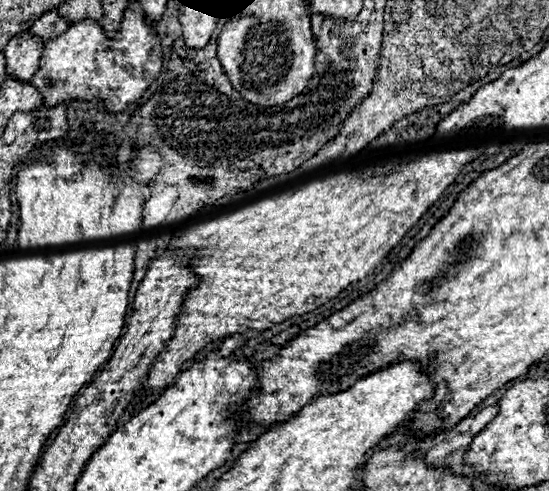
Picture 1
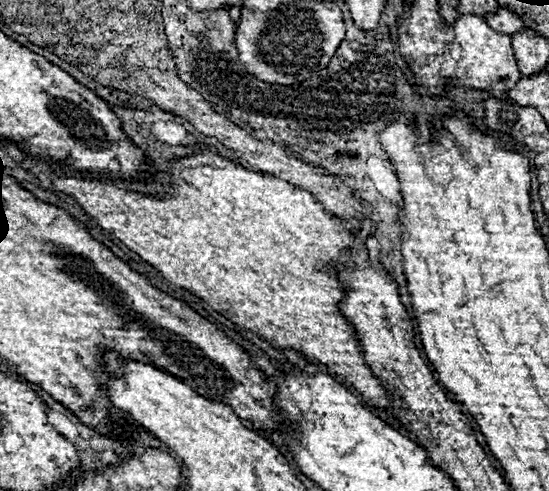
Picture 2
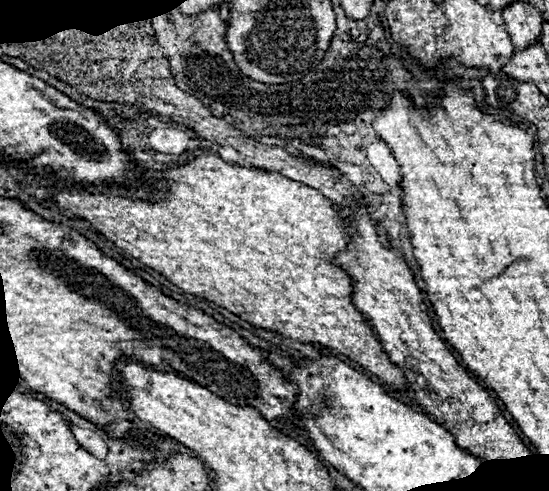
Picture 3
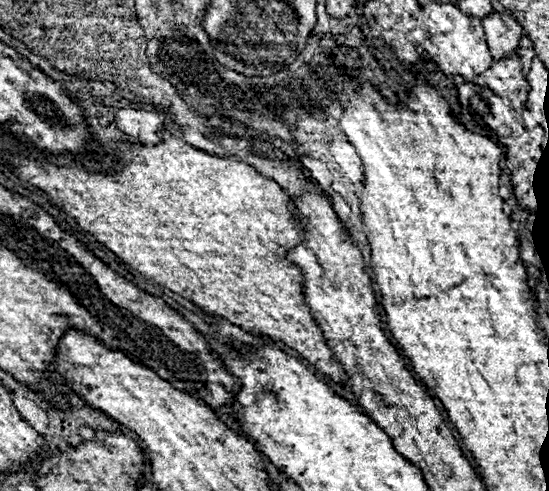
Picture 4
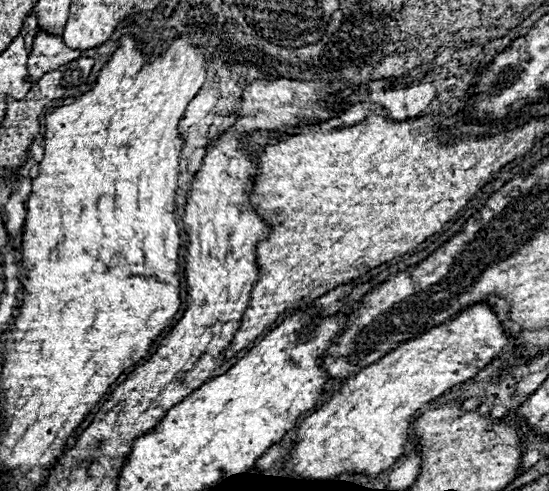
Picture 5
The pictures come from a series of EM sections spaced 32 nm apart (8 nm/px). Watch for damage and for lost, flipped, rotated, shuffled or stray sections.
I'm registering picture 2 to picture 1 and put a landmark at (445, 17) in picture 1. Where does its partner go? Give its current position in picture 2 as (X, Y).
(100, 6)

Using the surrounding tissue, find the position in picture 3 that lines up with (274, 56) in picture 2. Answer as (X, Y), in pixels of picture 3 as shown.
(268, 56)

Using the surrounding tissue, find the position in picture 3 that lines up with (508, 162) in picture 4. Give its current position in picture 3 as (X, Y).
(539, 146)

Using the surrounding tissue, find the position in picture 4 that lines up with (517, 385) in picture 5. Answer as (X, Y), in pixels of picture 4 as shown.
(38, 409)

